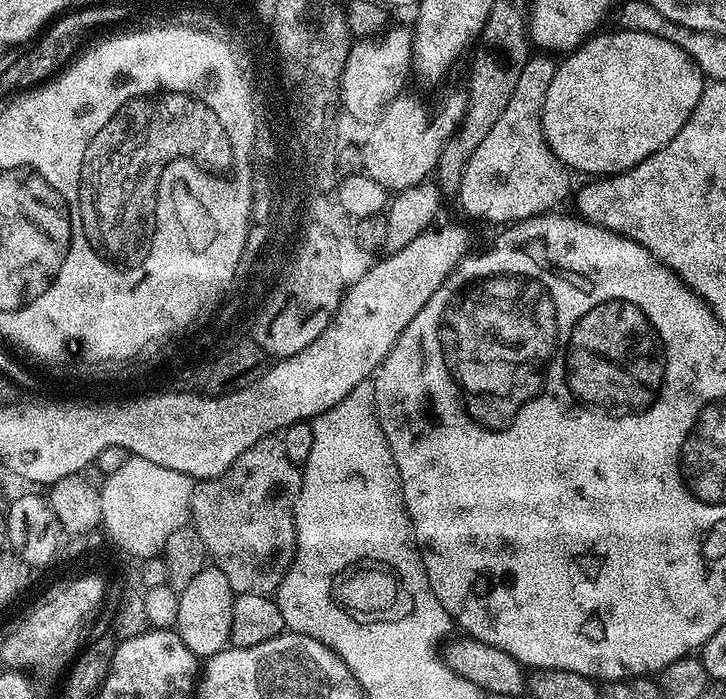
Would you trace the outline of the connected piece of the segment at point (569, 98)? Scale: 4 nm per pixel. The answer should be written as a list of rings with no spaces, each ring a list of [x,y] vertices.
[[[604,30],[599,34],[593,34],[579,48],[567,53],[557,63],[554,78],[546,90],[546,102],[542,106],[542,130],[550,150],[554,150],[556,157],[573,173],[585,172],[585,177],[588,178],[615,176],[618,172],[625,172],[634,166],[638,166],[650,154],[662,150],[662,146],[669,144],[674,138],[674,134],[678,134],[678,130],[682,130],[682,126],[686,126],[686,118],[690,118],[694,106],[698,106],[698,98],[702,98],[706,87],[706,79],[703,73],[700,72],[694,58],[686,50],[682,50],[674,42],[668,42],[654,34],[633,30],[623,31],[607,32],[607,30]]]

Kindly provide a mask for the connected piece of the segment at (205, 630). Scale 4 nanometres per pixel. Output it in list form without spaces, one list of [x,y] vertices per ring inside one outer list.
[[[205,566],[190,582],[190,586],[179,589],[179,593],[178,618],[174,630],[182,642],[186,642],[186,650],[198,658],[207,658],[229,647],[234,593],[230,582],[226,582],[226,574],[222,574],[222,570],[215,566]]]

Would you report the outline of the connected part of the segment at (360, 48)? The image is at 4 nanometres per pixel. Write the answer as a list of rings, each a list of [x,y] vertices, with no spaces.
[[[393,27],[377,38],[360,38],[353,43],[346,58],[345,100],[361,119],[371,119],[396,92],[400,80],[408,80],[413,71],[411,31]]]

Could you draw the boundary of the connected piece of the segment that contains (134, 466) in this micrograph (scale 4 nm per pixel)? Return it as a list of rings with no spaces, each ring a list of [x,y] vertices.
[[[132,456],[122,470],[105,475],[103,484],[99,485],[103,531],[108,531],[109,538],[126,555],[136,556],[137,561],[161,555],[166,538],[189,523],[193,487],[194,481],[186,473],[166,470],[166,466]]]

